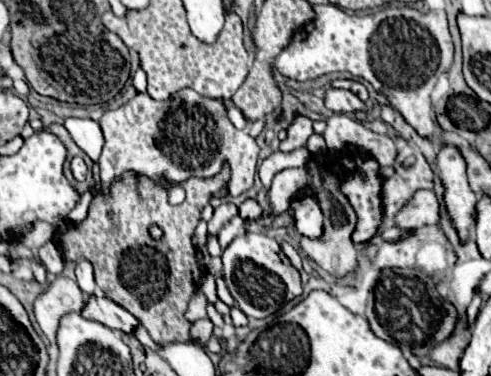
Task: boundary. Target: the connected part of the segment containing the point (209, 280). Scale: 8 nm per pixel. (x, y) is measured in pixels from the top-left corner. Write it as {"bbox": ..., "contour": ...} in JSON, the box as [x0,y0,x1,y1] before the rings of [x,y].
{"bbox":[200,273,218,304],"contour":[[[209,273],[203,275],[200,281],[200,290],[205,294],[207,300],[215,304],[218,300],[217,292],[216,292],[216,284],[215,277]]]}

